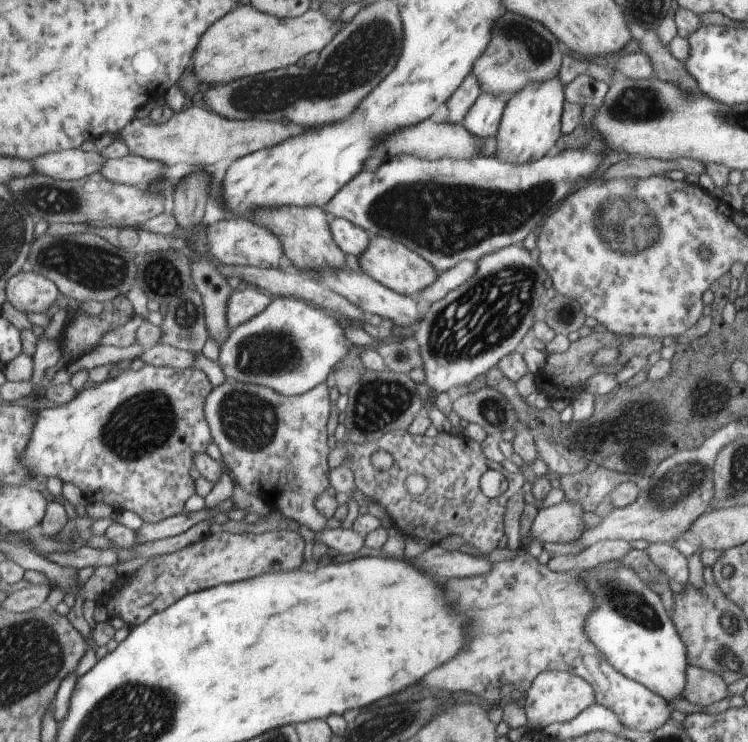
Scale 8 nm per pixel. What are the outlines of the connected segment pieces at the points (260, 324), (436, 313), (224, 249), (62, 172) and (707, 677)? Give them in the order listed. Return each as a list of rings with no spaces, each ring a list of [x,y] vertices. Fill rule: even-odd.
[[[272,297],[269,306],[263,312],[230,329],[225,342],[218,346],[217,364],[225,378],[267,386],[281,396],[297,396],[325,381],[327,374],[336,368],[337,362],[341,362],[347,356],[349,342],[343,336],[343,327],[332,314],[327,314],[322,308],[315,308],[315,305],[307,304],[307,301]]]
[[[515,244],[482,256],[477,260],[477,270],[473,278],[467,280],[463,286],[459,284],[440,300],[431,303],[422,320],[414,328],[411,336],[416,340],[423,360],[424,383],[433,390],[429,396],[431,404],[441,392],[446,392],[453,386],[467,386],[475,380],[475,376],[481,377],[481,374],[493,368],[497,360],[507,356],[531,328],[535,310],[539,306],[539,296],[543,294],[545,268],[537,266],[537,262],[527,254],[527,251],[522,245]]]
[[[246,218],[221,220],[205,228],[208,254],[223,266],[253,266],[277,269],[279,258],[284,254],[282,241],[263,224],[255,224]]]
[[[69,149],[39,156],[31,161],[39,175],[59,180],[81,180],[95,173],[101,173],[107,159],[96,149]]]
[[[689,667],[686,671],[686,686],[682,697],[691,704],[705,708],[713,702],[728,698],[729,693],[726,682],[715,672]]]

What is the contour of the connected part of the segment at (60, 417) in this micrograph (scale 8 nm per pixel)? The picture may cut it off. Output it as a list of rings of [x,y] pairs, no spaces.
[[[145,364],[139,370],[127,368],[107,382],[83,389],[71,402],[39,412],[21,462],[40,480],[59,478],[63,483],[76,484],[88,498],[109,504],[117,513],[129,510],[142,522],[159,522],[179,514],[183,502],[193,494],[189,470],[194,456],[199,452],[205,453],[205,448],[213,442],[205,415],[205,402],[212,390],[205,374],[195,367],[169,368]]]

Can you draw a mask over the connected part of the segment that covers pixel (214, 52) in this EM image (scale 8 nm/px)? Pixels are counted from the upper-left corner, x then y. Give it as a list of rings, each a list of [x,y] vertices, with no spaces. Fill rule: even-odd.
[[[251,4],[239,5],[234,11],[227,12],[217,22],[211,24],[199,39],[197,50],[191,56],[191,72],[197,78],[197,83],[227,84],[246,76],[263,75],[271,70],[282,69],[293,65],[299,58],[309,52],[320,52],[334,39],[344,24],[337,17],[336,20],[327,20],[318,10],[310,10],[295,18],[280,18],[263,14]]]

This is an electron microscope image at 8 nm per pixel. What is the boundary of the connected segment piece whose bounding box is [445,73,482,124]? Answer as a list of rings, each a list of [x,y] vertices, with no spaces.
[[[472,73],[467,75],[459,84],[457,90],[446,100],[445,108],[447,108],[448,112],[446,122],[449,122],[449,124],[461,122],[467,111],[477,102],[481,91],[476,76]]]

